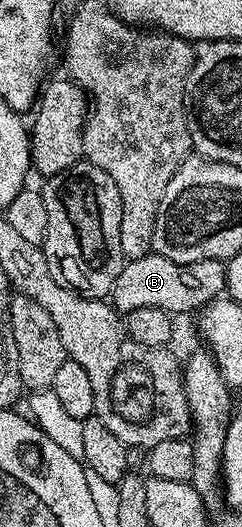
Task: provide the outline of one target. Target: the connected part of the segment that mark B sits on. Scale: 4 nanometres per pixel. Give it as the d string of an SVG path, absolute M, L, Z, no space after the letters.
M156 254L145 255L139 259L129 260L123 266L120 277L116 281L112 292L112 306L115 311L125 313L132 309L141 307L155 307L174 313L179 307L182 311L194 311L206 306L207 303L214 302L226 291L226 263L220 259L205 259L199 263L177 263L168 261L168 257L160 257Z

